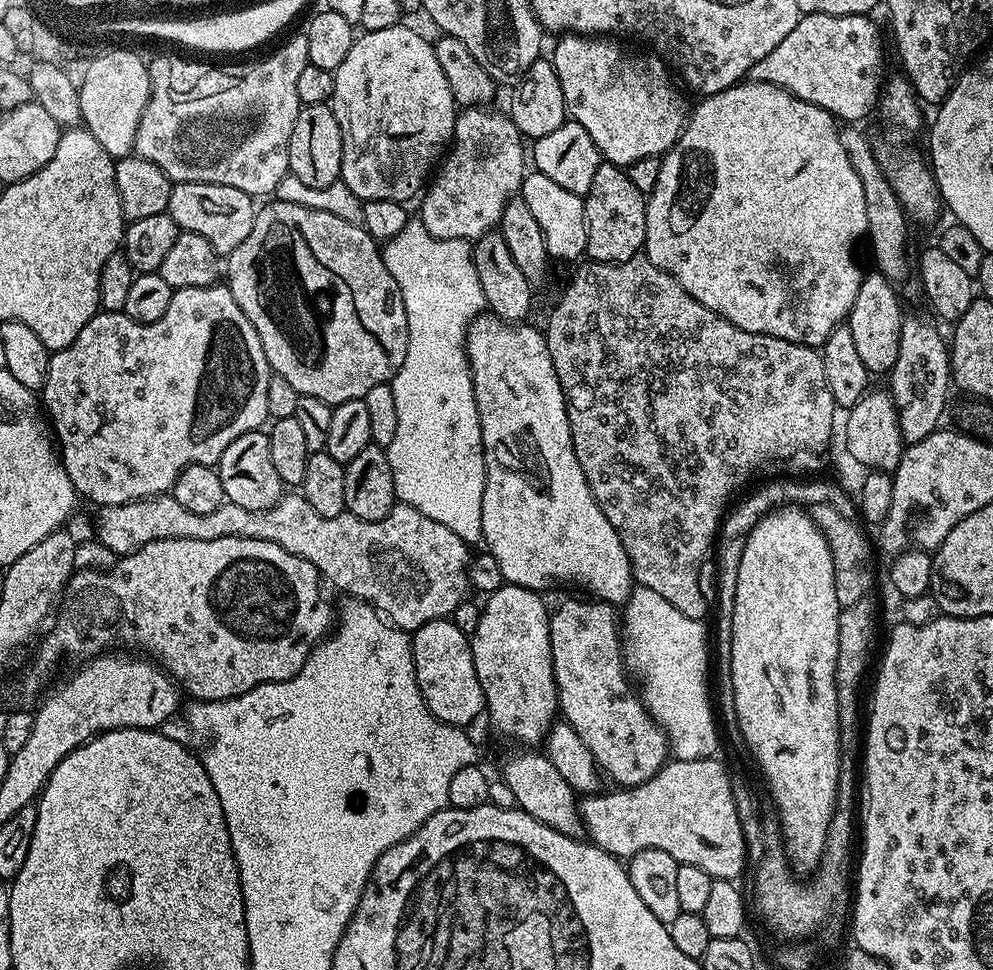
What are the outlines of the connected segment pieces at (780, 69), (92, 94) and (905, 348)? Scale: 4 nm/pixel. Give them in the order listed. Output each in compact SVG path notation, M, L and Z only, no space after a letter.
M813 12L801 15L800 21L762 58L762 62L754 62L754 66L748 71L748 80L761 80L767 84L773 84L779 88L785 88L790 94L810 102L814 106L822 106L840 122L860 122L868 111L877 107L884 72L884 40L880 37L880 28L872 21L871 15L859 16L858 14L846 14L835 16L834 14L814 14Z
M116 48L113 52L101 51L89 59L86 66L84 81L81 79L78 84L83 127L107 150L109 156L129 155L136 147L138 122L152 93L145 57L128 48Z
M905 315L900 321L900 345L898 358L890 373L892 400L898 410L900 435L908 444L926 438L941 427L944 403L950 389L950 348L940 337L940 332L928 320L920 316Z

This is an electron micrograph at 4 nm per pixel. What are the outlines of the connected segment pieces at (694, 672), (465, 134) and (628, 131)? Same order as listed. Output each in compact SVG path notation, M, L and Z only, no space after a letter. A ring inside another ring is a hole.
M633 587L632 595L628 597L622 608L622 651L627 667L630 669L631 675L640 679L639 687L642 689L642 699L644 705L647 706L650 715L656 719L656 723L668 733L668 742L670 752L677 760L707 760L715 757L716 753L716 726L718 730L718 716L714 711L714 700L710 695L708 697L708 660L710 664L710 632L704 629L705 625L694 618L686 618L686 614L682 614L682 610L678 610L674 606L670 606L670 602L666 602L666 598L662 598L662 594L654 594L654 590Z
M468 106L457 115L452 143L439 165L440 173L438 173L438 168L423 193L425 196L424 201L420 204L418 218L423 222L427 232L443 240L458 238L475 242L487 232L493 231L500 223L502 210L508 205L508 201L519 193L520 184L524 181L526 175L526 167L524 168L524 160L526 164L525 141L520 131L514 126L511 116L503 111L500 113L491 112L492 110L488 106Z
M564 34L557 40L560 41L553 46L550 59L558 74L558 82L562 82L562 98L567 115L586 126L586 134L594 138L594 146L598 146L601 157L609 164L621 166L651 156L663 157L683 132L686 119L684 100L679 90L672 85L673 77L668 65L655 54L631 56L623 52L616 45L619 43L612 38Z

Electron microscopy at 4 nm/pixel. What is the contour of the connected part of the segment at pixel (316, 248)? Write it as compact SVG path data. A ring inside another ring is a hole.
M273 199L272 204L261 207L254 218L254 226L250 235L242 241L238 250L227 253L226 256L226 287L234 294L234 302L242 306L242 314L250 318L250 326L258 334L258 342L262 342L262 350L266 354L266 362L269 369L275 375L286 378L290 386L302 396L310 398L322 398L322 402L333 406L351 400L363 400L374 386L386 384L396 375L396 371L402 366L406 358L406 346L408 345L408 323L406 322L406 310L402 302L402 294L398 290L398 282L386 270L381 245L370 233L357 222L346 222L338 214L326 214L326 210L314 210L306 206L298 206L294 202Z

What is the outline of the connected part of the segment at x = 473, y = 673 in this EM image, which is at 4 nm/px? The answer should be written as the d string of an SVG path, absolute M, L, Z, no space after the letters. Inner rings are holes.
M451 618L426 622L426 626L417 628L411 637L418 690L422 690L422 698L429 710L443 724L469 726L479 716L481 719L485 715L486 705L478 670L474 670L470 637L462 634Z

